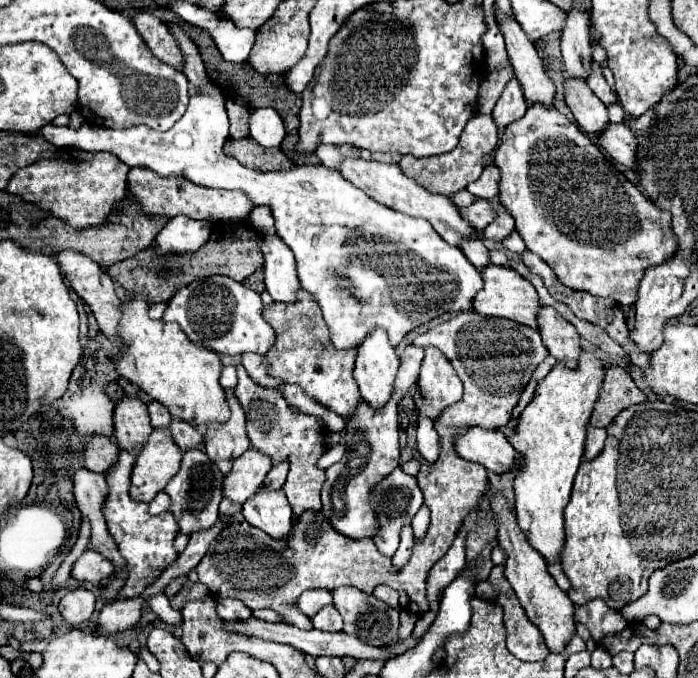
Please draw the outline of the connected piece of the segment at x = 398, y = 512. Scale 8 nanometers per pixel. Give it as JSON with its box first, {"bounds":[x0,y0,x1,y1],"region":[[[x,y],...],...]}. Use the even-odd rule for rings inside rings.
{"bounds":[372,468,424,558],"region":[[[400,468],[394,470],[388,478],[382,480],[382,484],[378,484],[378,486],[374,488],[372,502],[374,502],[374,510],[376,510],[376,514],[378,514],[378,520],[382,522],[382,524],[380,524],[382,528],[380,528],[380,532],[376,534],[374,544],[378,546],[378,550],[380,550],[384,556],[392,558],[394,552],[396,552],[396,548],[398,548],[398,542],[400,542],[400,528],[414,518],[414,514],[418,512],[418,508],[420,508],[422,502],[424,502],[422,492],[420,492],[418,482],[416,482],[416,476],[404,474]]]}

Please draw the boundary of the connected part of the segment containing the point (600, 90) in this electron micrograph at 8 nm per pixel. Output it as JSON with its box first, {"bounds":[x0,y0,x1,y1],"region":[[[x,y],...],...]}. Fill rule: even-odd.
{"bounds":[588,62,618,106],"region":[[[592,62],[592,72],[590,72],[590,76],[588,76],[588,86],[592,88],[592,92],[594,92],[606,106],[618,102],[616,92],[606,84],[606,80],[604,80],[604,76],[602,76],[602,70],[600,70],[600,64],[596,64],[596,62]]]}

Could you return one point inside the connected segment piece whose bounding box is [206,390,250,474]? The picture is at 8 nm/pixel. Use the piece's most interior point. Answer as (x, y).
(224, 442)

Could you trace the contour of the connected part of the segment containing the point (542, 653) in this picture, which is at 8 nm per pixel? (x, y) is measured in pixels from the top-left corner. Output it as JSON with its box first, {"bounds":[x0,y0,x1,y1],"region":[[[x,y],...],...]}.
{"bounds":[488,566,550,662],"region":[[[494,566],[488,582],[498,590],[496,602],[504,608],[508,650],[520,660],[528,660],[528,662],[544,660],[550,652],[542,634],[538,634],[538,628],[532,622],[528,622],[528,616],[524,614],[524,608],[520,606],[510,582],[506,582],[504,566]]]}

